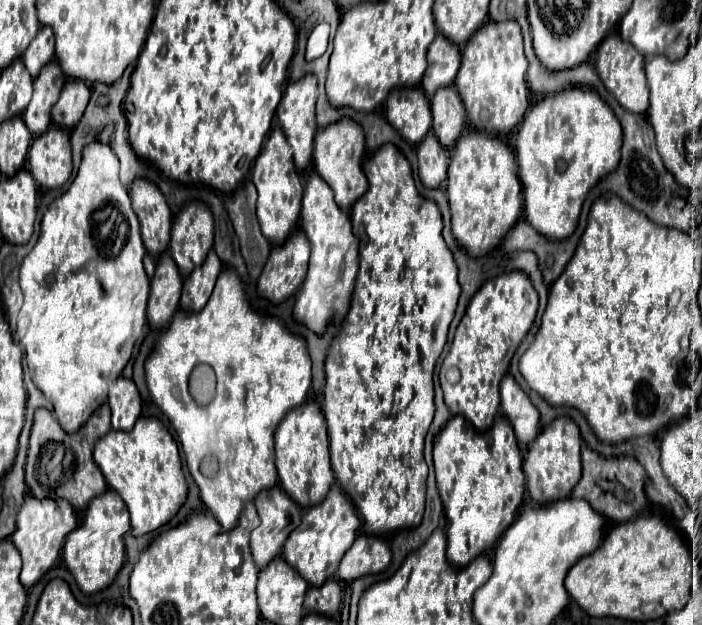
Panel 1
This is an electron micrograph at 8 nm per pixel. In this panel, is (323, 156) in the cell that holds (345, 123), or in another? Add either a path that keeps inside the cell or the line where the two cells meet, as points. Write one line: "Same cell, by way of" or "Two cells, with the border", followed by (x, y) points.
Same cell, by way of (329, 158)

